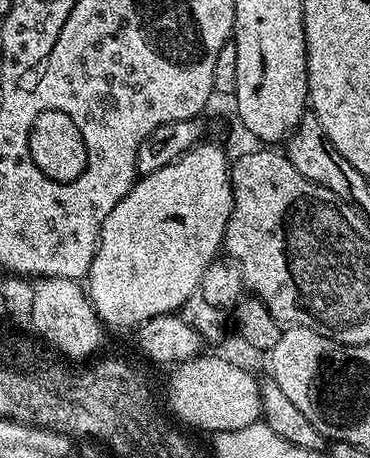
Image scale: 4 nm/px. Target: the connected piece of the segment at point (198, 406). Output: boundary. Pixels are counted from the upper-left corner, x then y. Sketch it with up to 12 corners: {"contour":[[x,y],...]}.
{"contour":[[201,352],[168,374],[177,423],[215,436],[261,421],[261,387]]}

